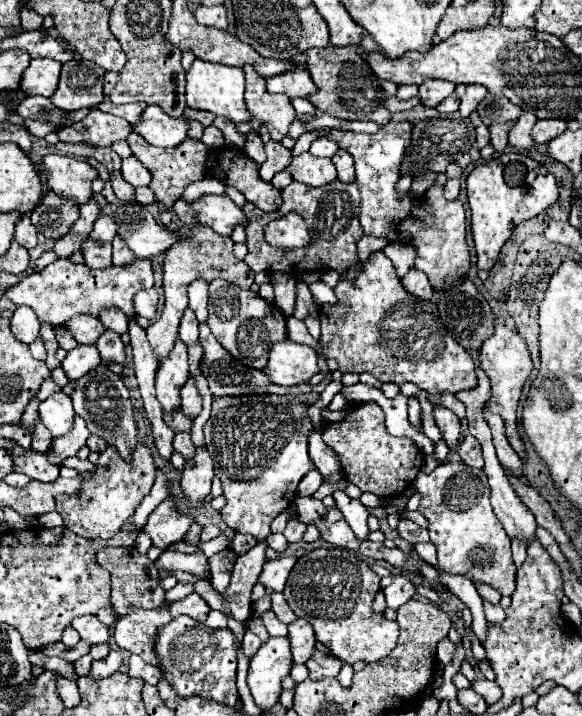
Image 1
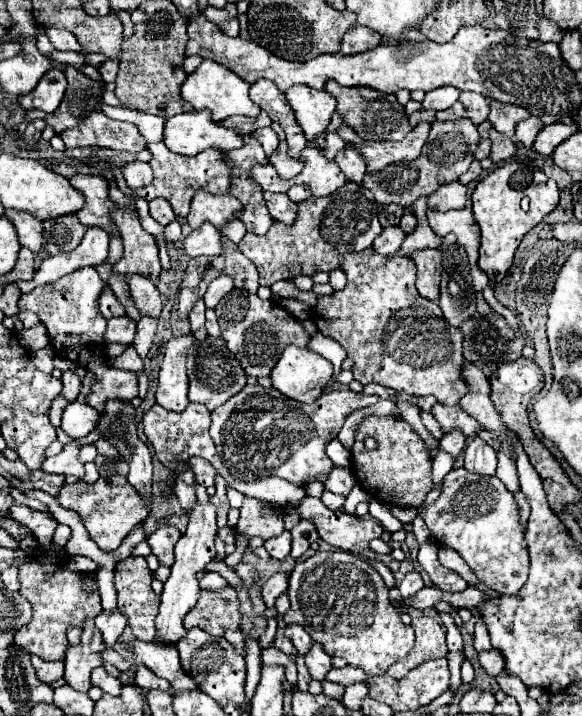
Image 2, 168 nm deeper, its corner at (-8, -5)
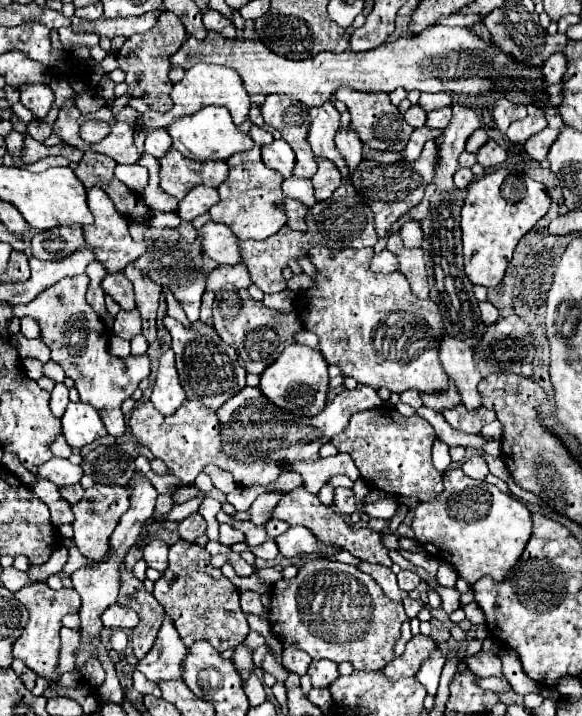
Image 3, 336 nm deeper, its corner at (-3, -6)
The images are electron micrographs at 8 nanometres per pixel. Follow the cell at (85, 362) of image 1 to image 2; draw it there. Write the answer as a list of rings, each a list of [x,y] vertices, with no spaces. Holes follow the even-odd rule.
[[[64,371],[62,373],[62,383],[64,383],[64,389],[62,389],[62,395],[68,399],[68,401],[74,401],[78,391],[80,391],[80,377],[74,373],[74,371]]]

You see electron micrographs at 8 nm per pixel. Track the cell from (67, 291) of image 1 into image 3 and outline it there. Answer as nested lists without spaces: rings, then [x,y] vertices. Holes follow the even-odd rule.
[[[85,274],[63,278],[59,284],[53,284],[51,288],[43,290],[29,304],[15,306],[13,314],[17,318],[29,316],[41,326],[41,340],[49,346],[51,360],[57,362],[65,370],[65,376],[69,376],[75,382],[81,402],[95,406],[109,434],[121,438],[125,434],[121,404],[137,390],[139,382],[149,376],[151,362],[147,354],[127,356],[127,358],[117,358],[109,354],[107,328],[99,318],[99,314],[85,300],[87,284],[89,278]]]

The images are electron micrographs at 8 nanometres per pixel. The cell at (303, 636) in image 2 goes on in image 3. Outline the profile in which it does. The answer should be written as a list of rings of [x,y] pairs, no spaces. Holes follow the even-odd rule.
[[[287,646],[287,648],[283,650],[281,660],[283,660],[283,668],[285,668],[287,672],[297,674],[297,676],[307,674],[307,668],[309,668],[309,664],[311,664],[309,654],[303,652],[303,650],[299,650],[299,648],[293,648],[293,646]]]

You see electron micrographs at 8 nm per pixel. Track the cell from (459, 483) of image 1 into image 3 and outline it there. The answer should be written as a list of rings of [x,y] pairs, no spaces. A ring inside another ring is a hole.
[[[447,470],[443,482],[445,482],[445,490],[439,496],[415,508],[415,520],[411,524],[415,532],[415,540],[433,558],[455,566],[457,574],[469,584],[477,582],[483,576],[491,576],[493,580],[503,580],[505,574],[511,570],[511,566],[515,566],[515,562],[523,554],[523,548],[531,536],[531,528],[533,528],[531,512],[519,500],[501,492],[497,486],[485,480],[473,480],[465,476],[463,470]]]

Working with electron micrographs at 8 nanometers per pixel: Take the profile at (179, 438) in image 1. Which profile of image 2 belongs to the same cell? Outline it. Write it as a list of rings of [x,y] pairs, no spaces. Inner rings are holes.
[[[194,457],[194,459],[188,459],[188,467],[194,471],[194,477],[200,485],[204,487],[212,487],[214,485],[214,475],[216,475],[216,469],[202,457]]]

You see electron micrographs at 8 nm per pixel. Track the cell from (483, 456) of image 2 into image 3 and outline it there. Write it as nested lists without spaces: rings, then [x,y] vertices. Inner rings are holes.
[[[471,456],[469,460],[465,460],[465,462],[463,462],[463,472],[465,472],[469,478],[479,478],[479,480],[483,480],[483,478],[489,474],[487,462],[485,462],[483,456]]]

